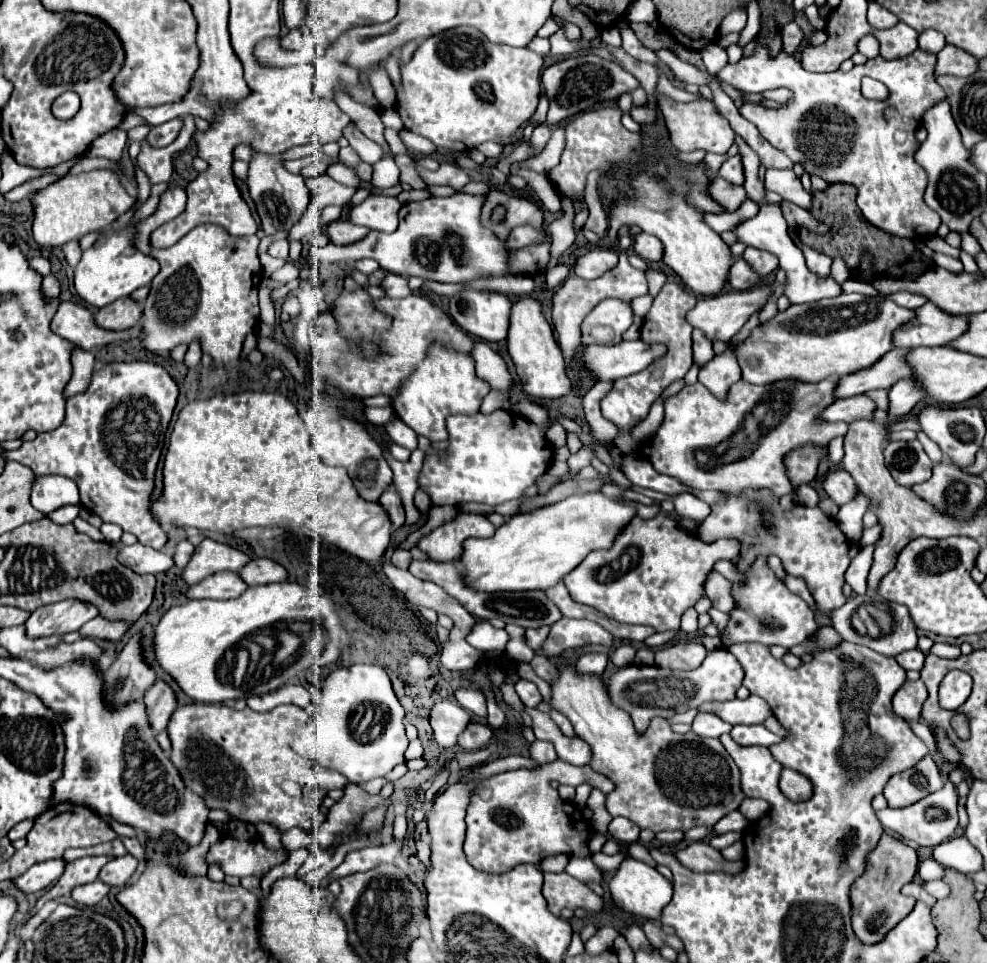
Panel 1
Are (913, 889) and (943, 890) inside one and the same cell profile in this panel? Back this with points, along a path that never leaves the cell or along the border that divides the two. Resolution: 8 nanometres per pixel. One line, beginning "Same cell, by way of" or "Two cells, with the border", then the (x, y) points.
Two cells, with the border (920, 881), (922, 888), (936, 900)

